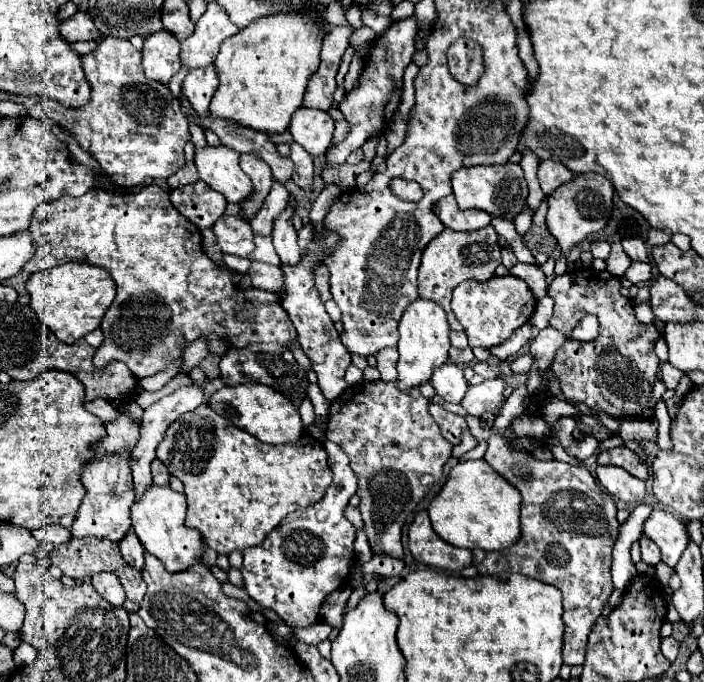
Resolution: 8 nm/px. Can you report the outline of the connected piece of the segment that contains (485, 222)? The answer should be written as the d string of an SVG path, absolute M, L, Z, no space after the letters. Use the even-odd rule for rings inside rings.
M452 195L440 199L434 205L434 213L452 231L476 231L480 227L488 227L490 219L492 219L484 211L476 211L476 209L462 211L462 209L458 209L458 205L456 205Z

